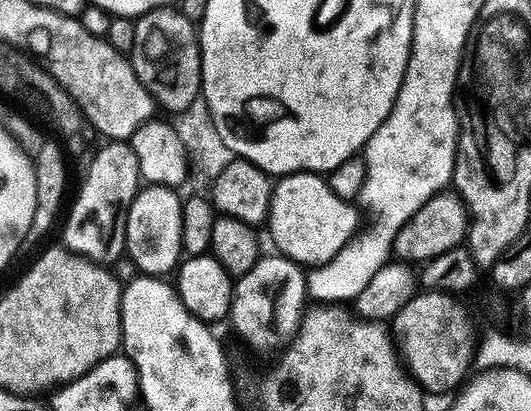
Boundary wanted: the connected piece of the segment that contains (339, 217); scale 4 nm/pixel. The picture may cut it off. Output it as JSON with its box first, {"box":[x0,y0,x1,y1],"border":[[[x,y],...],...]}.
{"box":[265,172,361,266],"border":[[[290,172],[274,181],[271,189],[271,205],[267,211],[265,228],[271,231],[271,240],[282,255],[288,256],[300,266],[314,266],[329,262],[351,241],[361,224],[361,212],[352,201],[337,198],[322,175],[314,172]]]}

